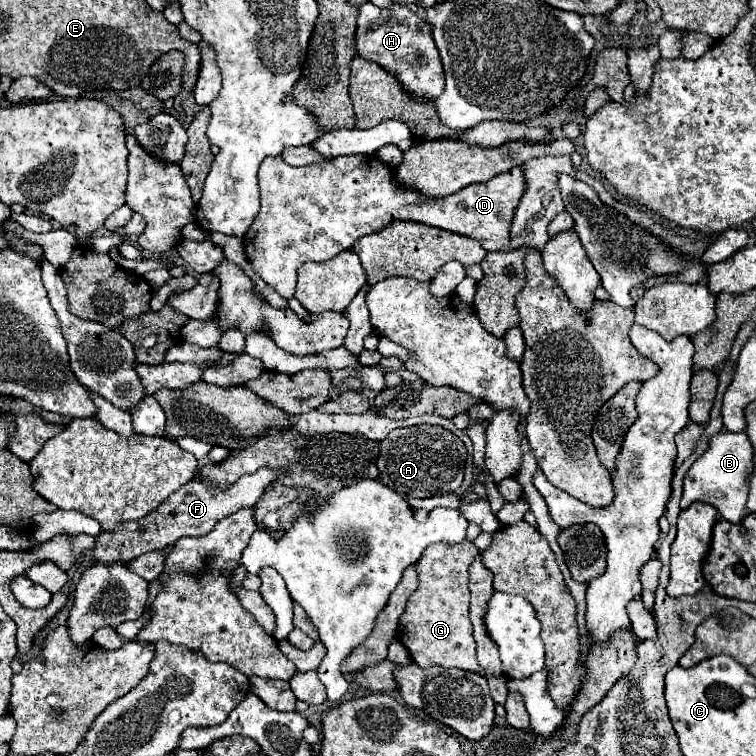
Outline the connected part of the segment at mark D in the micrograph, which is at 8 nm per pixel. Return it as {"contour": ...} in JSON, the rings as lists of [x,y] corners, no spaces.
{"contour":[[[343,155],[327,163],[315,163],[315,165],[305,165],[305,167],[291,167],[281,157],[265,157],[265,163],[261,163],[261,169],[259,169],[259,187],[261,187],[261,209],[253,225],[243,237],[245,255],[251,261],[253,271],[269,287],[273,287],[281,297],[291,299],[295,293],[297,269],[303,263],[327,261],[335,257],[337,253],[351,249],[359,237],[381,231],[393,219],[419,221],[425,225],[441,227],[457,235],[477,239],[487,253],[505,251],[509,247],[509,225],[515,213],[515,207],[525,191],[525,177],[523,177],[523,169],[515,167],[507,173],[495,175],[487,183],[467,185],[453,195],[427,199],[425,195],[419,195],[419,191],[415,189],[401,187],[393,177],[393,169],[381,163],[377,155]]]}

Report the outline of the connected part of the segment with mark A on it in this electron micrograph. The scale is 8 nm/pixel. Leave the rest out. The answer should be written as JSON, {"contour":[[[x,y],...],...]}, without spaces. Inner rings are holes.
{"contour":[[[425,423],[425,425],[413,425],[407,429],[391,431],[387,439],[381,441],[377,469],[379,469],[379,479],[393,491],[401,493],[403,497],[409,497],[407,501],[413,509],[423,507],[427,511],[433,511],[437,507],[453,509],[457,507],[467,521],[477,523],[485,533],[495,533],[499,529],[499,519],[491,513],[489,501],[475,501],[469,505],[461,505],[461,499],[453,495],[453,491],[457,491],[463,481],[465,459],[467,459],[467,449],[455,433],[443,427],[433,427]]]}

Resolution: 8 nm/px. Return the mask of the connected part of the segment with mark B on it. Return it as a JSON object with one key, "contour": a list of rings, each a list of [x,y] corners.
{"contour":[[[721,431],[709,441],[709,449],[691,465],[683,483],[681,509],[687,509],[691,503],[701,501],[713,505],[723,519],[739,523],[745,517],[745,503],[749,495],[749,477],[753,473],[753,447],[745,433]]]}

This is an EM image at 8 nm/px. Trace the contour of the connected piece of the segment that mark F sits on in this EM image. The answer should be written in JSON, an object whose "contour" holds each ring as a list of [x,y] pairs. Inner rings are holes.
{"contour":[[[261,467],[259,471],[251,475],[239,477],[231,487],[227,489],[211,489],[199,479],[191,479],[185,483],[179,491],[175,491],[171,497],[167,497],[155,511],[145,515],[139,521],[127,521],[119,523],[113,531],[103,531],[95,539],[93,549],[93,561],[103,563],[115,563],[117,559],[123,563],[129,563],[135,559],[135,555],[143,555],[147,551],[157,551],[165,547],[173,547],[177,539],[181,537],[201,537],[207,535],[217,521],[221,521],[227,515],[237,513],[239,509],[253,507],[259,497],[263,495],[265,487],[271,485],[275,479],[279,479],[287,469],[273,469],[273,467]]]}

